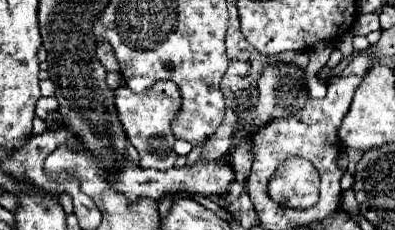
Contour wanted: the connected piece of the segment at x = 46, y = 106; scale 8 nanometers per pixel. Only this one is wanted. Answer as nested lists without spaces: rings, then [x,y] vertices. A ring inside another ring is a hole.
[[[41,97],[39,103],[37,103],[37,117],[45,121],[47,113],[51,113],[55,109],[57,109],[57,99],[55,97]]]

